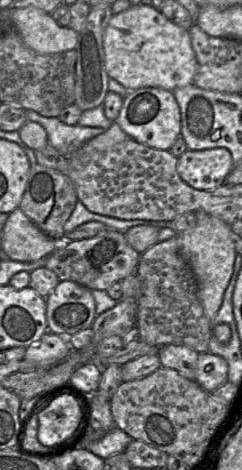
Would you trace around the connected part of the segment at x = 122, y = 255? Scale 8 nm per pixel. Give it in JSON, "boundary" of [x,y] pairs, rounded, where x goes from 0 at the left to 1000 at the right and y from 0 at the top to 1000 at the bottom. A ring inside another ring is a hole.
{"boundary":[[[438,487],[380,506],[264,511],[182,566],[215,574],[248,598],[298,598],[372,617],[438,619],[467,602],[558,581],[574,551],[579,540],[525,517],[512,494]]]}

